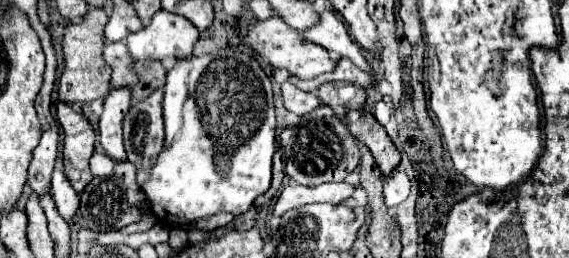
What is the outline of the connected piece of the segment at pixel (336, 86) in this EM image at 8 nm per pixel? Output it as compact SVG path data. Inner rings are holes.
M329 82L329 84L323 84L319 88L317 96L327 106L331 106L341 120L345 118L345 114L349 112L349 108L363 110L365 100L367 100L365 88L355 86L355 84L347 84L347 82Z

